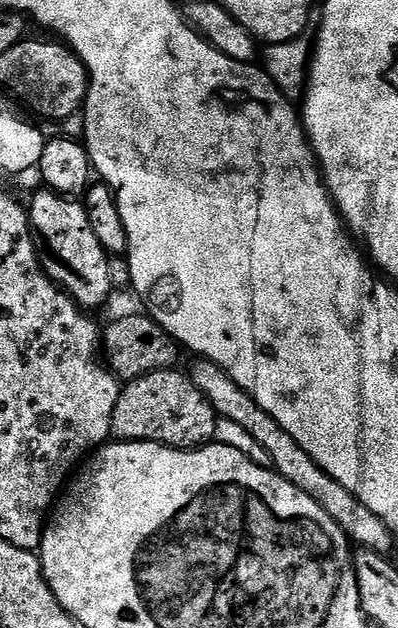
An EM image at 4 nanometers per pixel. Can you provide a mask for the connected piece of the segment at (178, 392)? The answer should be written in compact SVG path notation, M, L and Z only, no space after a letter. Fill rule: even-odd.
M180 370L156 371L147 373L138 379L128 380L122 386L121 396L115 405L113 414L112 438L126 443L162 443L165 447L180 447L182 449L192 449L204 447L206 443L214 442L213 434L218 416L214 413L213 407L199 393L199 389L194 385L192 378L188 374L180 375Z

